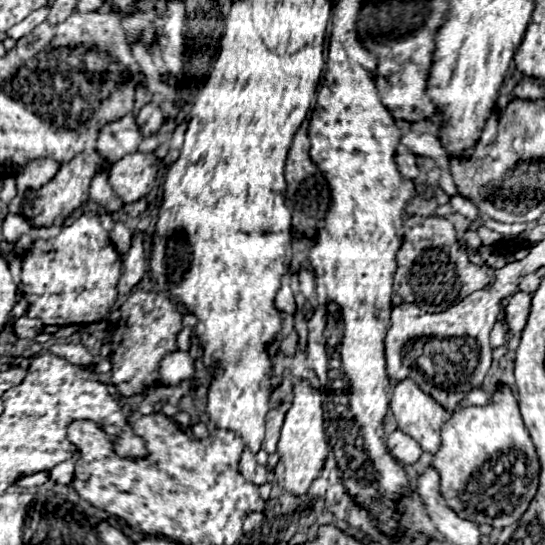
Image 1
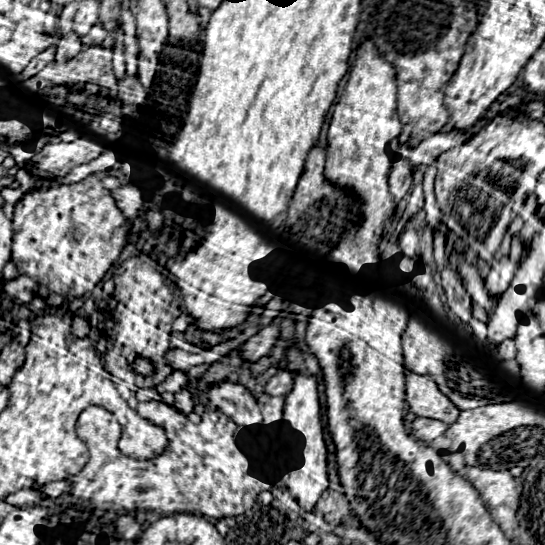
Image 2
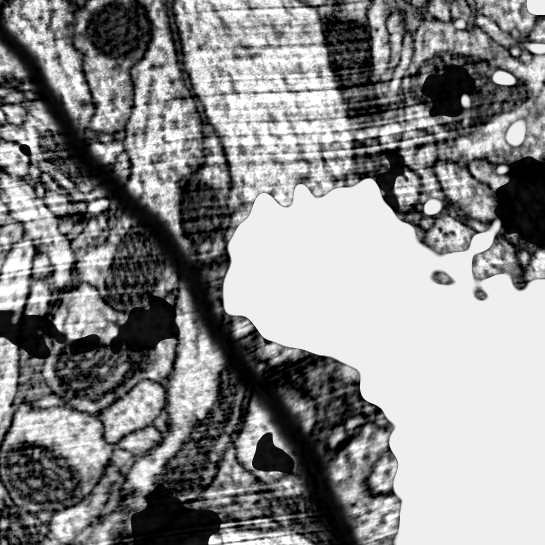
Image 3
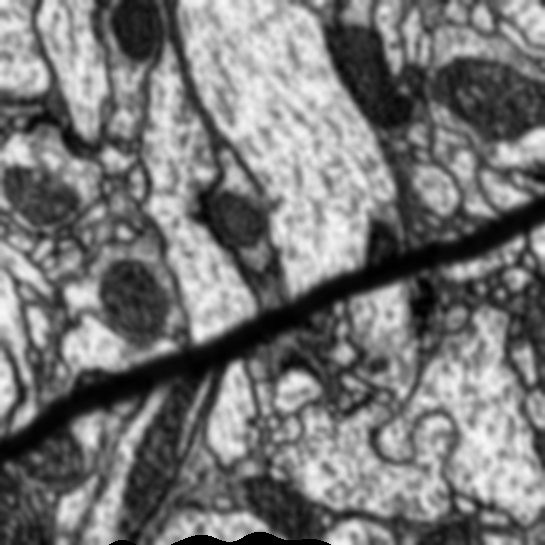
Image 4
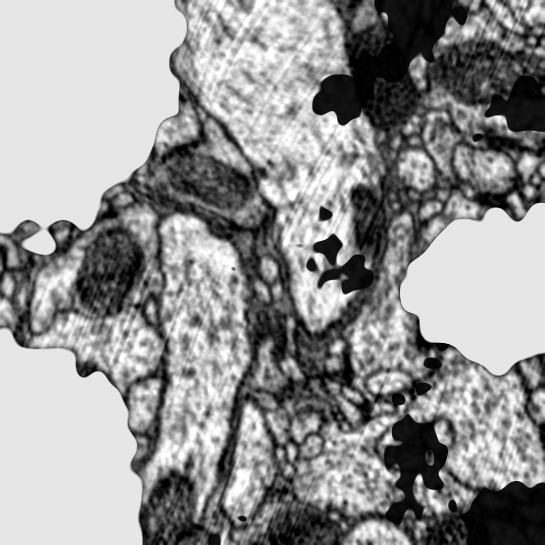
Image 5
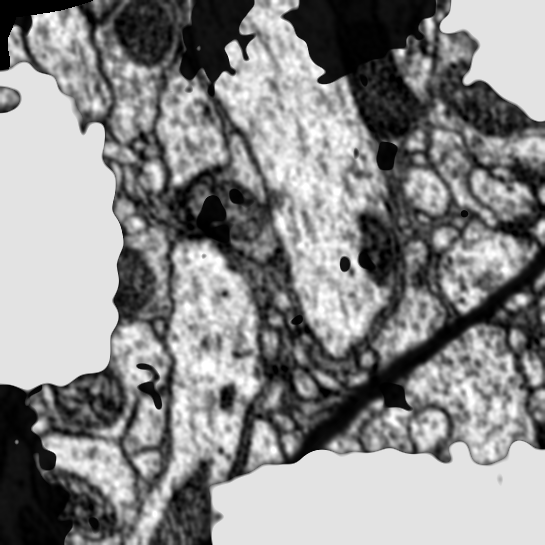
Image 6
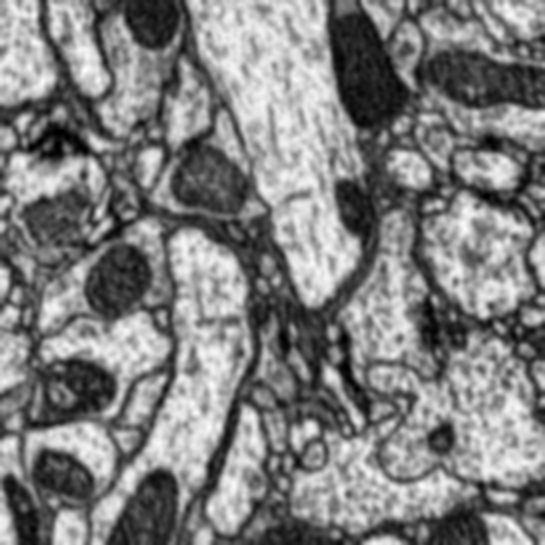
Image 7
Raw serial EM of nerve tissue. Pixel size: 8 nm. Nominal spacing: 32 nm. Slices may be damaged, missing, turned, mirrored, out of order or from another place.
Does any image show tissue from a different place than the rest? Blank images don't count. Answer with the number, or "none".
none

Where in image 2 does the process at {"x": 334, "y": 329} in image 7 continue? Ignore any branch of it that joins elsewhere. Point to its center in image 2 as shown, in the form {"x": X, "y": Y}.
{"x": 182, "y": 323}

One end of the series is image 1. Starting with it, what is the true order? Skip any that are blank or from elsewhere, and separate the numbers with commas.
1, 3, 4, 2, 6, 5, 7

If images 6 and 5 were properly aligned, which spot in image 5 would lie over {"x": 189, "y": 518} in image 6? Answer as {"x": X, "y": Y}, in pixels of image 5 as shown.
{"x": 174, "y": 506}

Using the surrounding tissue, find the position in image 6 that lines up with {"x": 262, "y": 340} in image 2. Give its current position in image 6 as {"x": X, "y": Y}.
{"x": 299, "y": 378}

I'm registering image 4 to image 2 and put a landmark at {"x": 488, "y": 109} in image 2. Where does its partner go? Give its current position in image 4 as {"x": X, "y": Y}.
{"x": 70, "y": 120}

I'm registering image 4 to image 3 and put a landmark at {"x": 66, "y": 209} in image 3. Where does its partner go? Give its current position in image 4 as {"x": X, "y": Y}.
{"x": 29, "y": 246}

